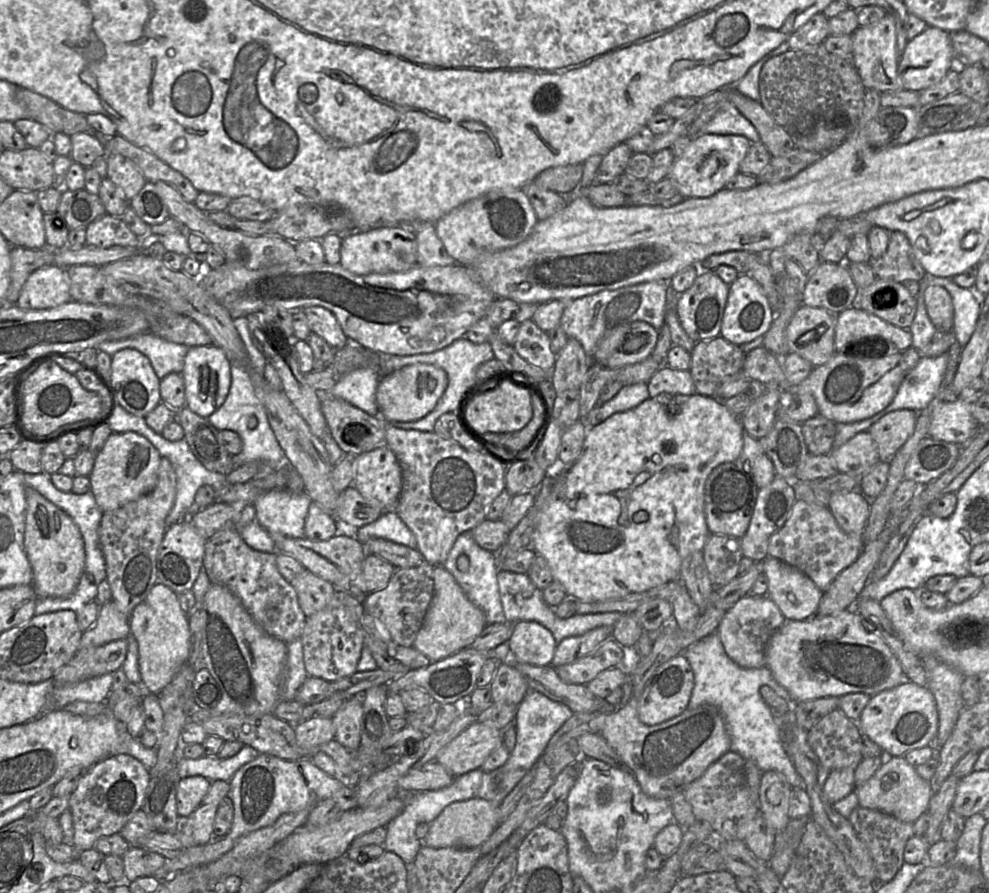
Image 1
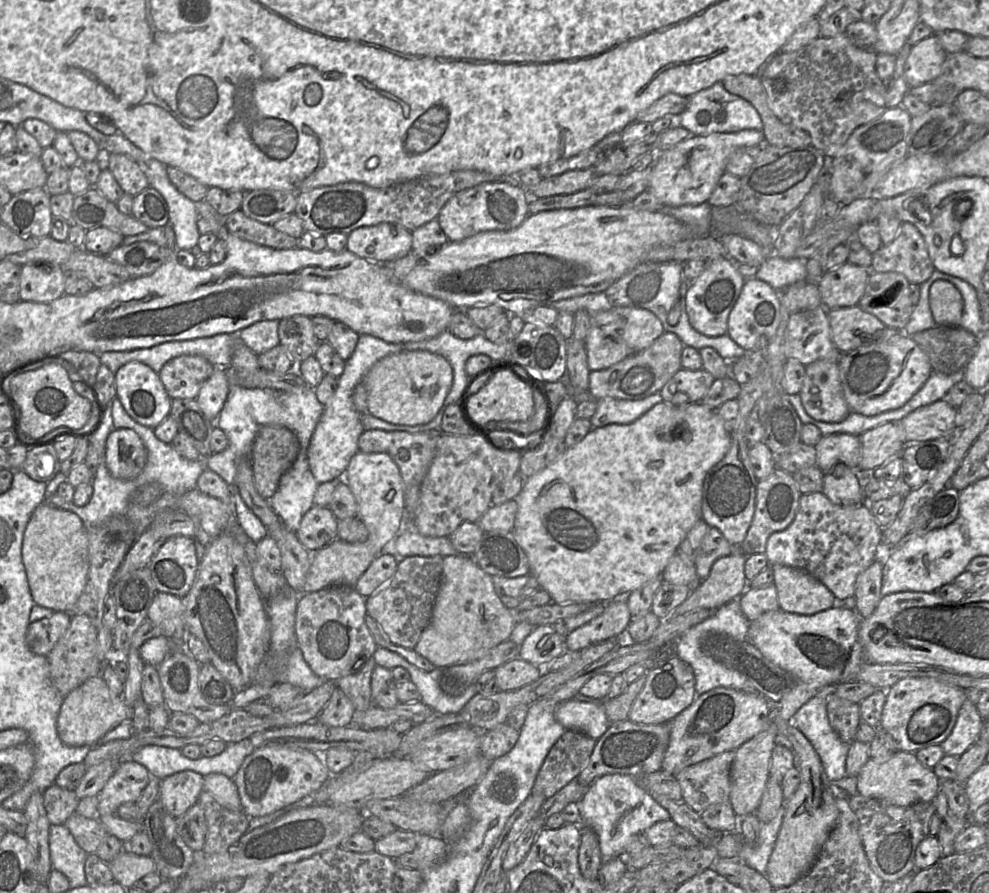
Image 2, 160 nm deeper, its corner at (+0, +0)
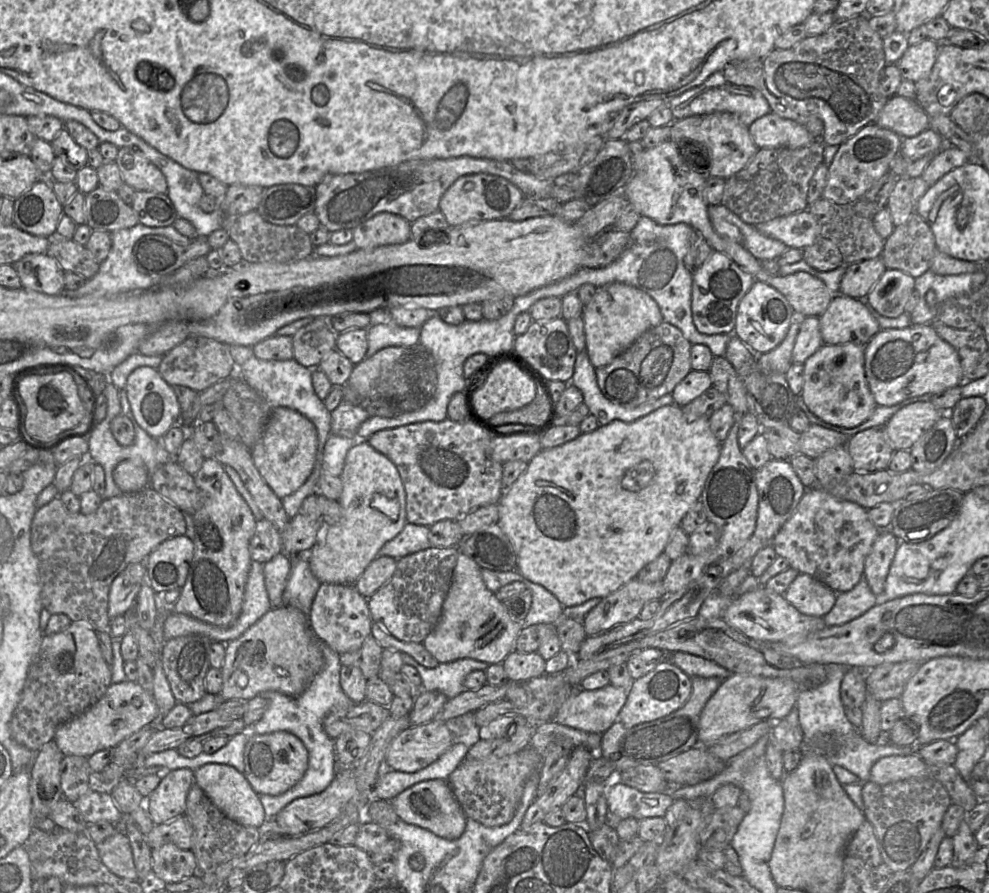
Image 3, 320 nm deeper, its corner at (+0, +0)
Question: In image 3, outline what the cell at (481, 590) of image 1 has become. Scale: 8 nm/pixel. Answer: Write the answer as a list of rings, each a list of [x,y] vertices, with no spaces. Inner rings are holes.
[[[407,522],[403,530],[380,549],[378,556],[400,559],[430,547],[429,527]]]

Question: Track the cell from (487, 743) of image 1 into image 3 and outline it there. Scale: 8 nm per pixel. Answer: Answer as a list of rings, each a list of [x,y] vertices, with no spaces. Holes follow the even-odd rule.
[[[432,720],[401,731],[386,750],[384,767],[413,773],[435,762],[454,743],[446,722]]]

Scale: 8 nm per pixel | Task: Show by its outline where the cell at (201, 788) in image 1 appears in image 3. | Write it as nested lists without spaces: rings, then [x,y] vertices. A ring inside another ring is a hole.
[[[189,768],[163,773],[158,786],[145,799],[147,812],[155,825],[185,813],[187,795],[194,783],[194,771]]]

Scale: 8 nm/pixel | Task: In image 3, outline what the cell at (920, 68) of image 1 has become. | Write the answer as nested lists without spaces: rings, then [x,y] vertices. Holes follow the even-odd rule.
[[[927,38],[924,41],[909,45],[896,63],[903,79],[914,83],[927,77],[937,58],[939,43]]]

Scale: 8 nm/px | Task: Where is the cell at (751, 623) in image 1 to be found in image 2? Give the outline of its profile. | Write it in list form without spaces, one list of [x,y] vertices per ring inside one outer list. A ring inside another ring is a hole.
[[[773,582],[763,588],[752,589],[747,587],[739,599],[743,614],[750,622],[767,611],[780,608],[776,586]]]

